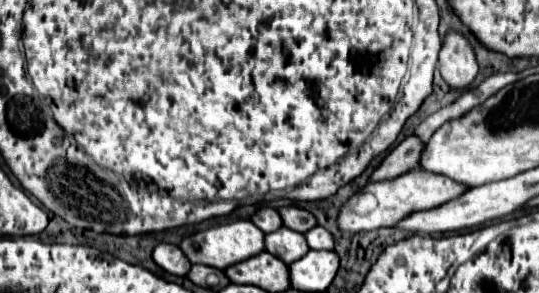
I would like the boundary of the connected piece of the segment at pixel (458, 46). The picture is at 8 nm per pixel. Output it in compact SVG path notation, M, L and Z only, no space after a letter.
M457 32L447 34L439 54L439 70L453 90L465 90L475 80L479 66L465 36Z

